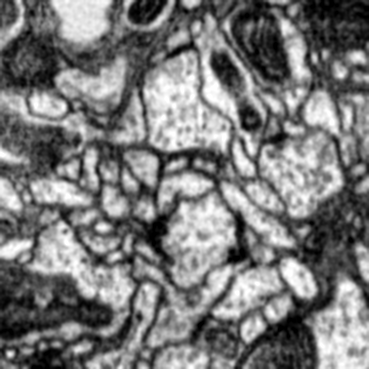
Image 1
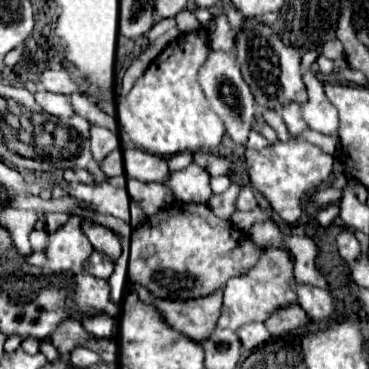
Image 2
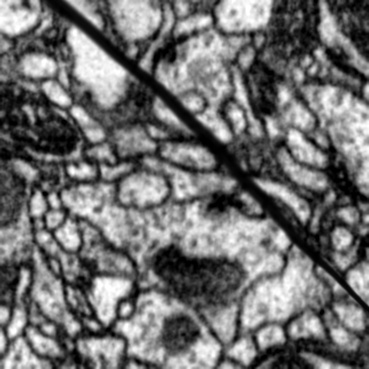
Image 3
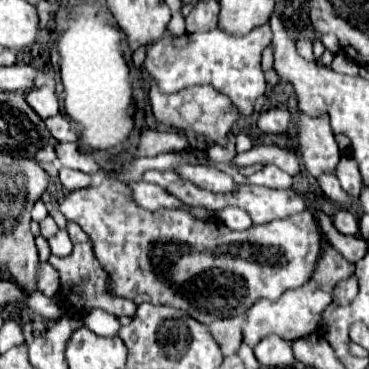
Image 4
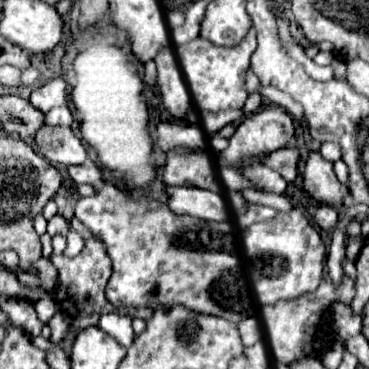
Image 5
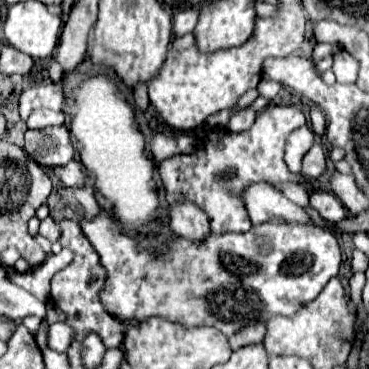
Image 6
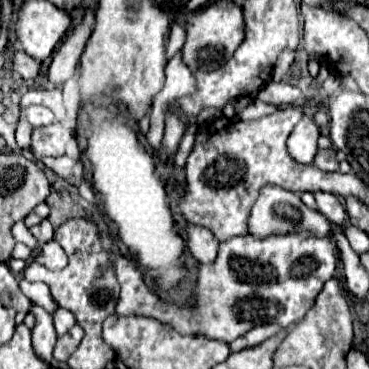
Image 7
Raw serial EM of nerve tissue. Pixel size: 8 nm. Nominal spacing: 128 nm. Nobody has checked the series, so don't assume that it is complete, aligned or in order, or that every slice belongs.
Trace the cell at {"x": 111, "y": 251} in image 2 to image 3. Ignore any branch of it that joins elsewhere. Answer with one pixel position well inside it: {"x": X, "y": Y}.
{"x": 94, "y": 250}

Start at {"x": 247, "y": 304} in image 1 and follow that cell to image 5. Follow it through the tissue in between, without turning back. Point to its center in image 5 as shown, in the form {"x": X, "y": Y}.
{"x": 288, "y": 328}

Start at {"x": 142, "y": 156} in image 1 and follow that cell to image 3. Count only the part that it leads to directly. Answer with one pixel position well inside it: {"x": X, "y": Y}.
{"x": 196, "y": 156}

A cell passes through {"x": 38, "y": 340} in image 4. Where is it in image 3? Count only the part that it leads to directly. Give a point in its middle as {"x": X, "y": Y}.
{"x": 45, "y": 345}

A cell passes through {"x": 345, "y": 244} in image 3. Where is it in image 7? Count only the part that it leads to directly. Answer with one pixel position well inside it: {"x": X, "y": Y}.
{"x": 329, "y": 204}

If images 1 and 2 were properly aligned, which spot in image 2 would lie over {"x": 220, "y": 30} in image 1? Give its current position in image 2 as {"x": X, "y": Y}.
{"x": 214, "y": 31}

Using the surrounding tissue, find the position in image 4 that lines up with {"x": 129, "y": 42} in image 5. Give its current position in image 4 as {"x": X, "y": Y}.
{"x": 118, "y": 46}

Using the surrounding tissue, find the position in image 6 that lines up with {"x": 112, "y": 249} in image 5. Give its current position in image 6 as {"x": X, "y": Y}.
{"x": 101, "y": 253}

